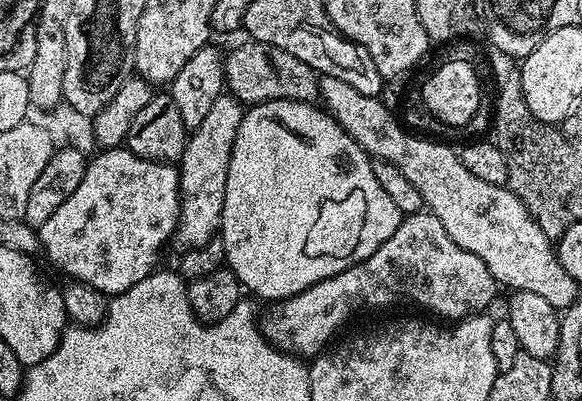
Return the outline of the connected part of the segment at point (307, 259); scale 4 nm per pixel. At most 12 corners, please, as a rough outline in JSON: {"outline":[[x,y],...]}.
{"outline":[[311,103],[242,114],[219,238],[250,296],[371,257],[401,211]]}

